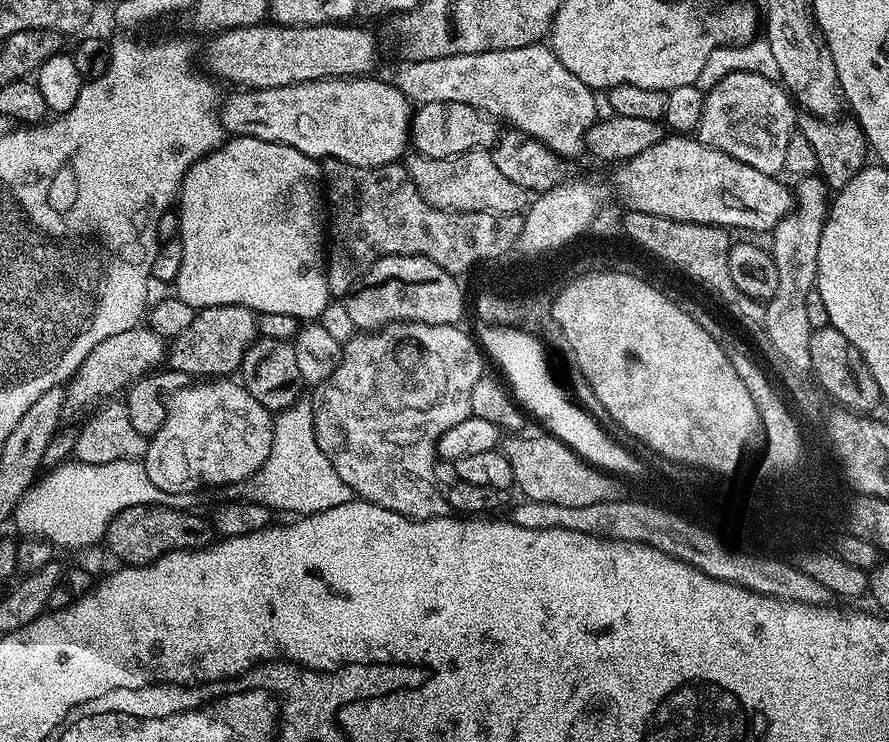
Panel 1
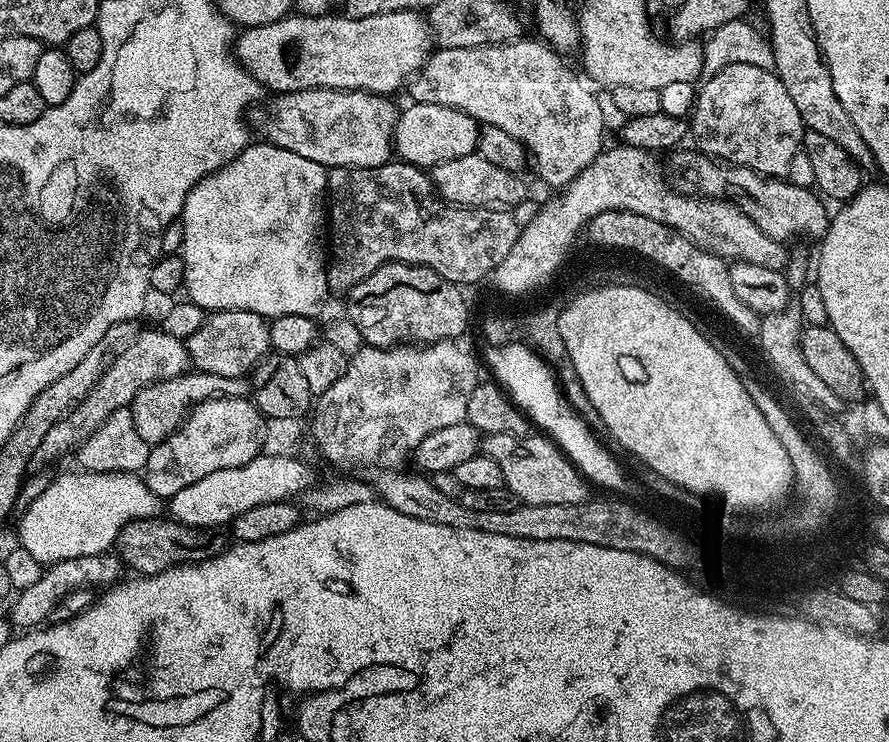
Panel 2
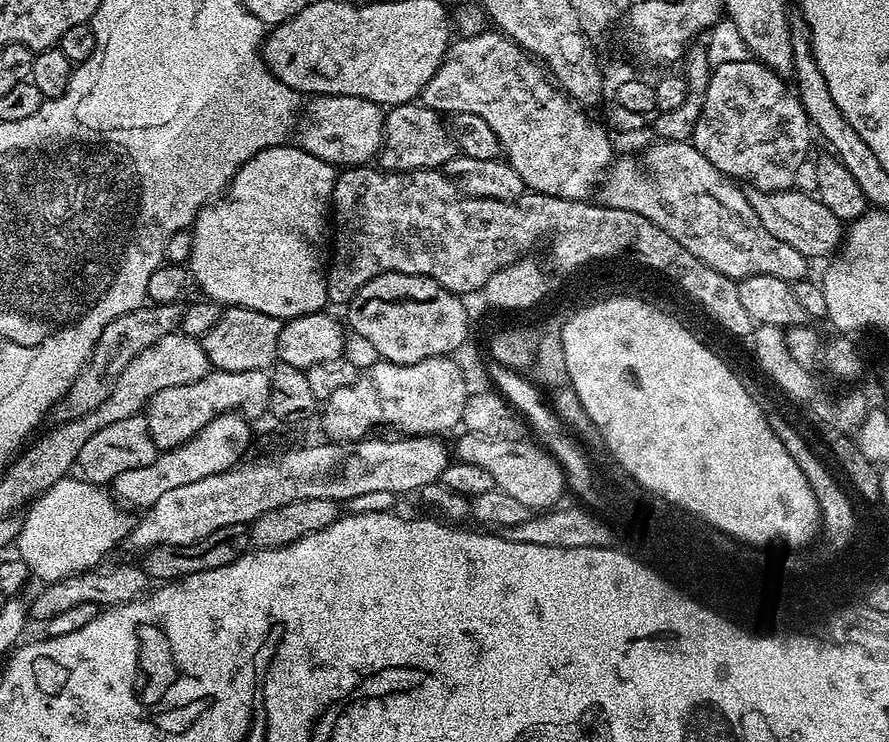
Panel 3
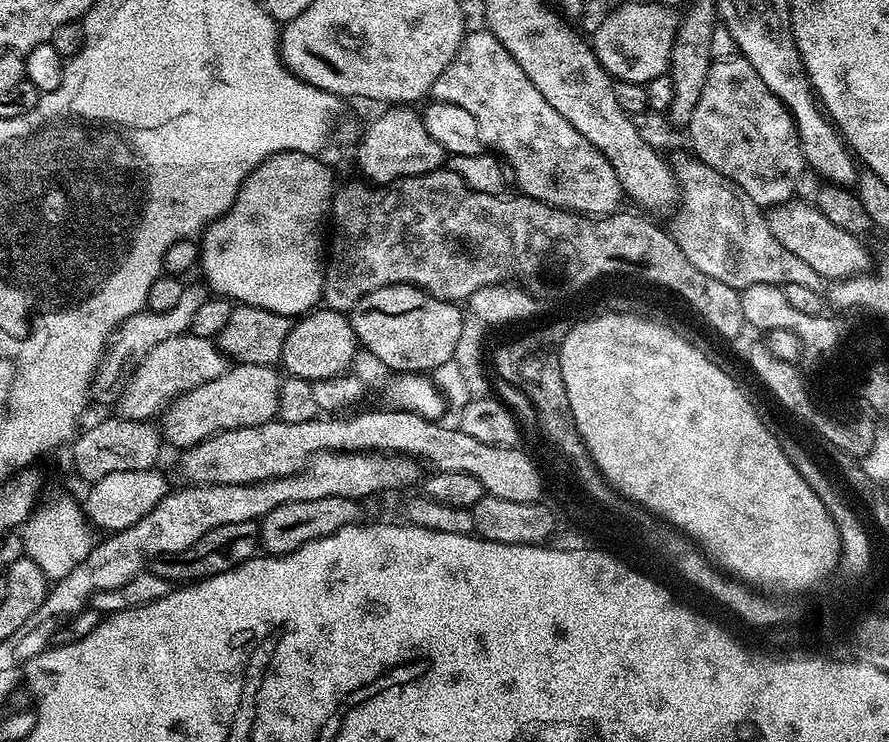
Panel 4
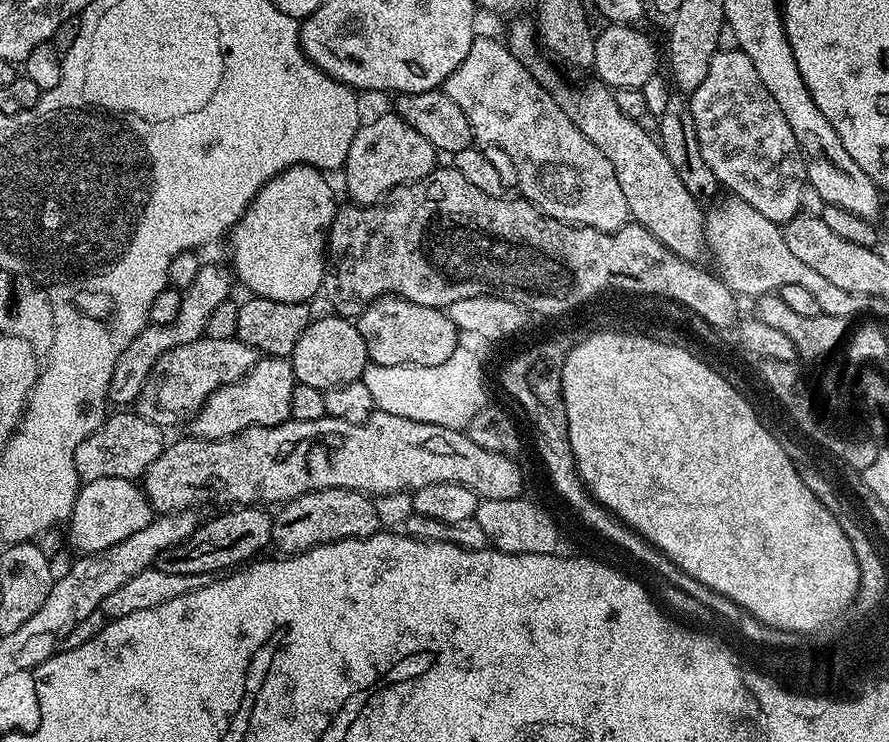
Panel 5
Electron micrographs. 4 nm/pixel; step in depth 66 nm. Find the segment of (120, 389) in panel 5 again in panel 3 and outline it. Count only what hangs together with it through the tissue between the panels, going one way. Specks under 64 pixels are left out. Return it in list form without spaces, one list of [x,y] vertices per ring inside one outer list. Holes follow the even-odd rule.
[[[179,303],[152,304],[130,310],[130,314],[122,314],[122,318],[114,318],[114,322],[110,322],[110,326],[102,330],[102,338],[98,338],[90,358],[74,378],[67,397],[54,405],[54,416],[57,416],[55,419],[60,422],[77,420],[85,412],[100,406],[112,393],[116,379],[122,374],[124,367],[138,354],[142,354],[146,346],[152,346],[154,342],[158,342],[158,338],[166,338],[177,331],[181,315],[182,308]]]

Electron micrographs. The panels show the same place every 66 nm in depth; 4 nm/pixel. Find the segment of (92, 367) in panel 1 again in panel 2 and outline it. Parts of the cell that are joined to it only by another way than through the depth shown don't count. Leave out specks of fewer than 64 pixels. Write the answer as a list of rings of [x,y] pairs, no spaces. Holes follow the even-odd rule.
[[[162,330],[141,331],[129,348],[122,349],[112,359],[108,369],[102,373],[98,382],[90,390],[90,394],[86,394],[86,398],[78,401],[66,418],[54,422],[46,438],[42,438],[42,446],[34,450],[31,467],[38,469],[55,465],[67,452],[75,453],[80,444],[86,442],[86,438],[90,438],[90,434],[94,434],[94,430],[102,426],[102,422],[106,422],[106,418],[110,418],[110,414],[128,408],[138,394],[138,390],[150,386],[156,380],[180,376],[189,371],[189,368],[190,353],[185,341],[174,338]]]

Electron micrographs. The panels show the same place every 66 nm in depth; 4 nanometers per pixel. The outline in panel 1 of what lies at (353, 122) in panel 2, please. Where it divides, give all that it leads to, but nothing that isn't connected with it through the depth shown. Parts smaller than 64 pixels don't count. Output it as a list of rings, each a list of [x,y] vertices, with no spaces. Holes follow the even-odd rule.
[[[368,74],[340,76],[336,80],[315,80],[277,88],[236,90],[229,100],[227,97],[221,103],[218,113],[220,125],[223,126],[225,133],[232,136],[253,136],[294,146],[302,150],[302,154],[313,158],[341,160],[347,164],[367,168],[395,164],[409,151],[410,125],[414,108],[408,97],[401,94],[395,84],[387,79],[371,80],[372,78]]]

